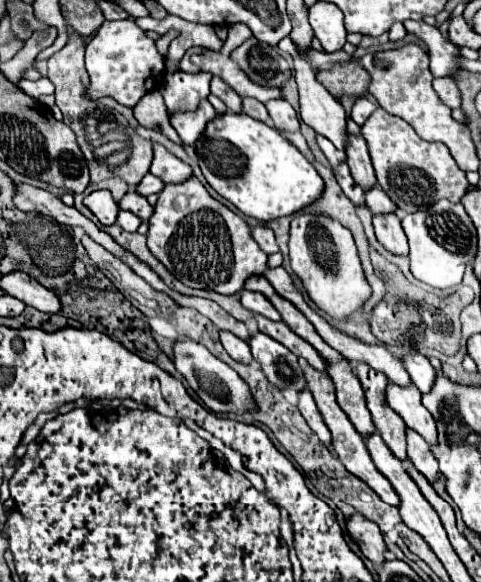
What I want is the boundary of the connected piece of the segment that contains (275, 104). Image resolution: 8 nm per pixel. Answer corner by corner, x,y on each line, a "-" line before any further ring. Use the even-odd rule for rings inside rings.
274,99
266,101
266,109
274,121
274,127
284,133
296,133
300,129
300,121
294,113
294,107
286,99

